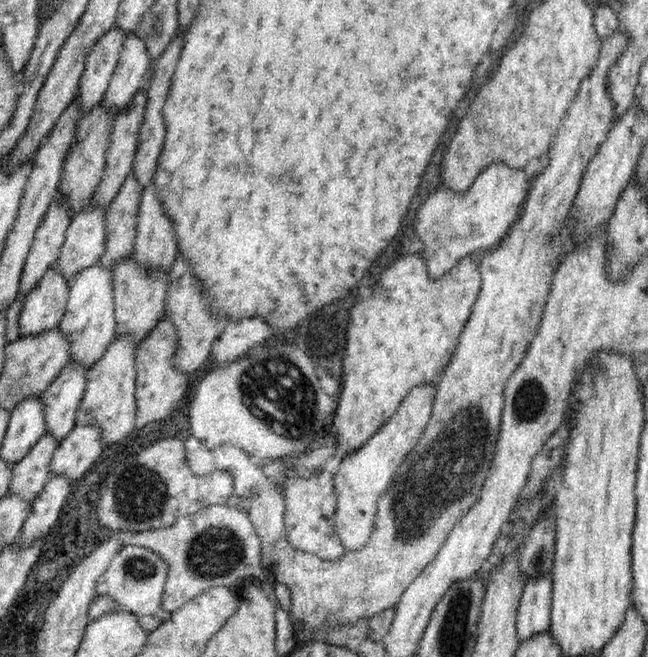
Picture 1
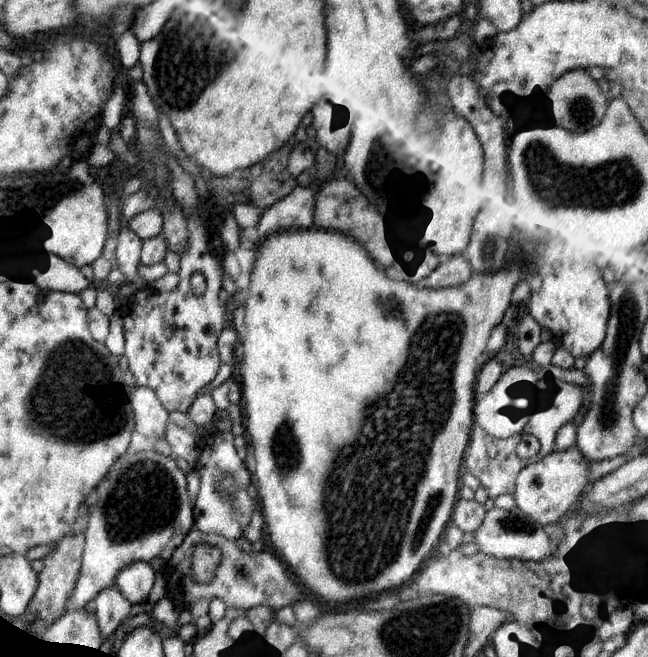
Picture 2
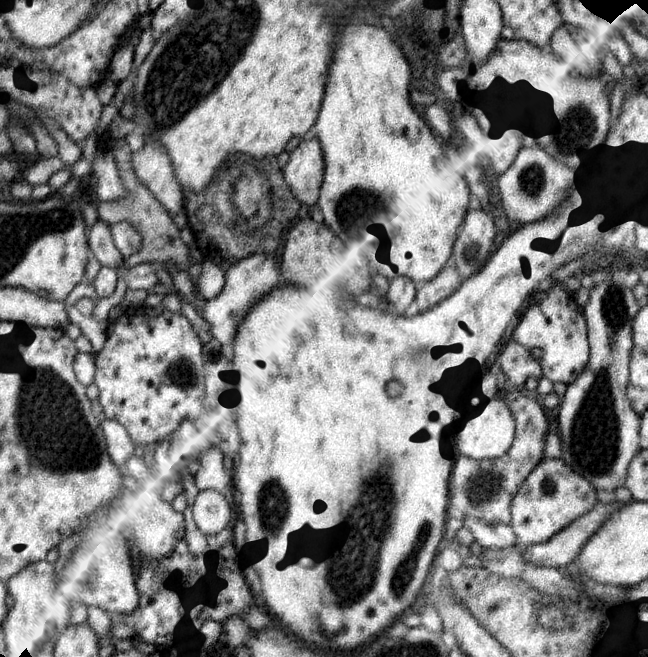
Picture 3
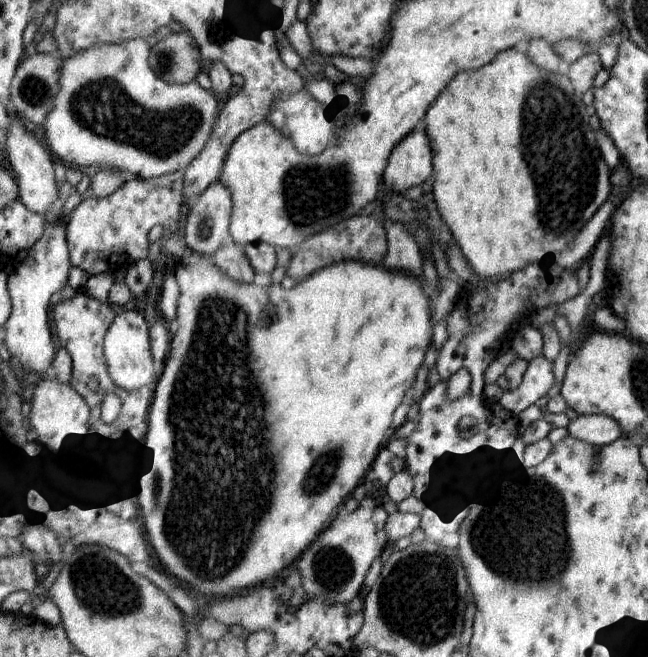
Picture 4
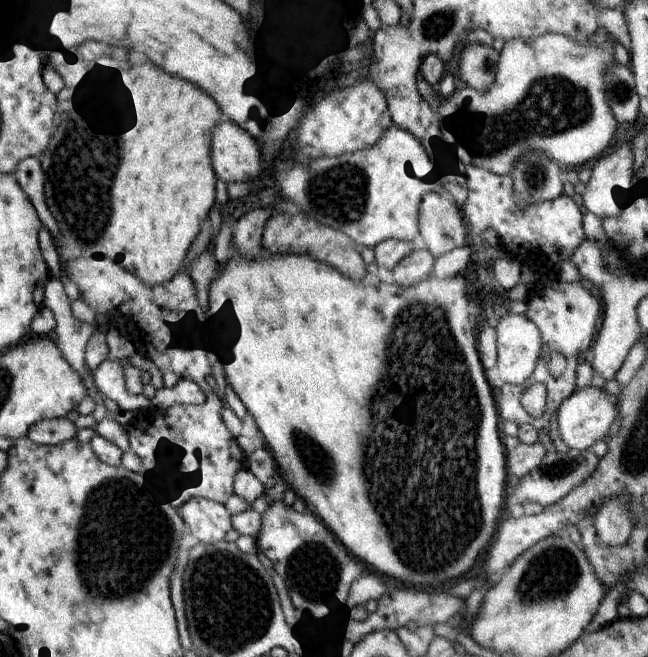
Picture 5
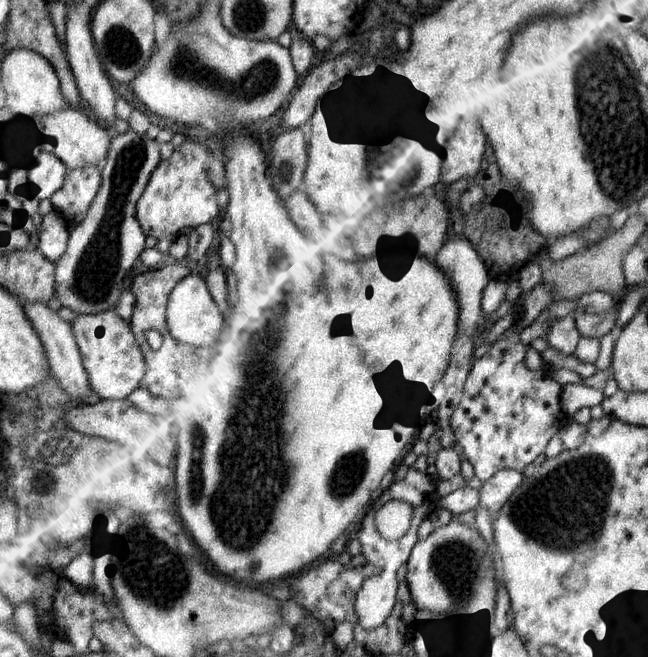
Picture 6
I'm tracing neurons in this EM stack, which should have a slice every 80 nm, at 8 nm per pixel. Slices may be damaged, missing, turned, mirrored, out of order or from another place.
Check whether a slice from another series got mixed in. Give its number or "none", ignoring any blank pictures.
1

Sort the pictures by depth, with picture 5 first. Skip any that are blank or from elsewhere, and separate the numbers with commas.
5, 4, 2, 6, 3

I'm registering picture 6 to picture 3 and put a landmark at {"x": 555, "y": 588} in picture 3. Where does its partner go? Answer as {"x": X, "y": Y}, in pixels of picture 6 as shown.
{"x": 63, "y": 425}

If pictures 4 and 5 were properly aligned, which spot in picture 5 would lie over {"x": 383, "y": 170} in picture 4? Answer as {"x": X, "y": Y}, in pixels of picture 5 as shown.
{"x": 264, "y": 170}

